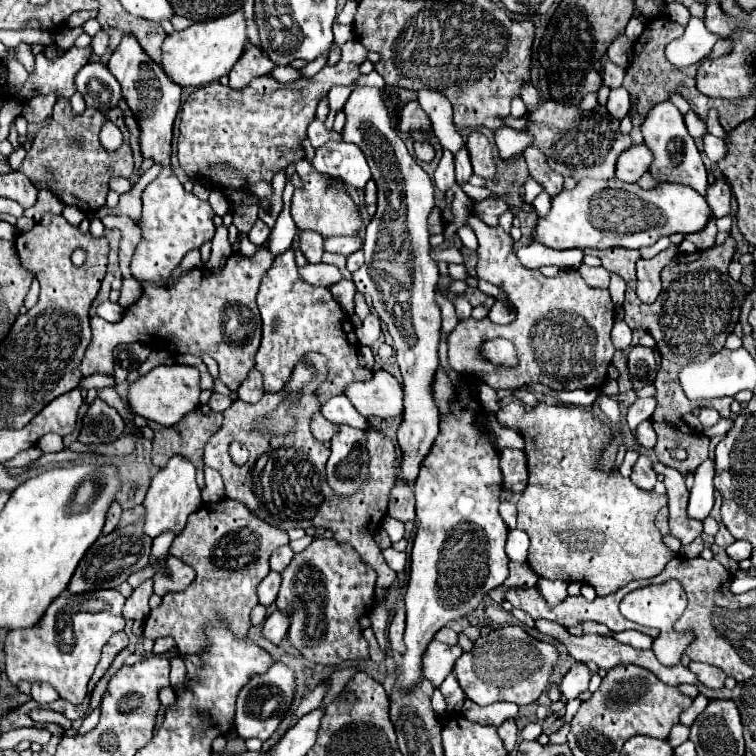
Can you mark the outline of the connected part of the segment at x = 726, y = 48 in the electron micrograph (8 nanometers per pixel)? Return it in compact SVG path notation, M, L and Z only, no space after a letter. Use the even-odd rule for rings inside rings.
M717 40L717 44L715 44L715 48L713 48L713 52L709 54L709 58L713 60L713 58L721 58L721 56L727 56L729 52L733 50L733 42L731 40Z

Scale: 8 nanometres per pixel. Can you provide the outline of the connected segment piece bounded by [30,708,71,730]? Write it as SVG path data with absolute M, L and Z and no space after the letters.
M38 708L30 712L31 718L36 723L57 723L65 730L71 728L71 721L61 713L46 708Z

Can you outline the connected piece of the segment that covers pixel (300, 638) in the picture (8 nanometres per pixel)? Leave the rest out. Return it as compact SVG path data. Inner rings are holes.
M313 540L307 550L295 554L291 564L281 572L281 590L275 600L275 606L285 612L289 610L289 632L287 640L297 652L323 666L339 666L355 660L369 660L369 644L361 636L363 628L359 618L365 616L375 606L375 570L363 562L363 558L349 544L339 544L337 540Z

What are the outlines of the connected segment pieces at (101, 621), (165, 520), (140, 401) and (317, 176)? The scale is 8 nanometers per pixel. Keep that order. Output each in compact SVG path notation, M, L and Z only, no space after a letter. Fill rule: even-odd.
M91 590L83 594L63 592L51 602L41 622L33 628L11 630L5 640L5 666L7 678L17 684L19 680L27 682L49 682L59 698L81 704L87 694L87 682L93 676L95 666L101 658L101 648L107 640L125 628L121 618L125 598L109 590ZM85 610L85 612L75 612Z
M173 456L167 466L163 470L159 470L157 476L153 476L149 492L143 500L145 506L145 526L143 532L149 538L157 538L163 532L173 532L173 534L181 534L183 528L187 526L187 518L189 514L193 514L195 510L199 510L203 506L201 500L201 490L195 482L195 466L193 462L181 458L181 456Z
M157 366L149 374L139 376L127 388L127 402L133 414L143 416L145 420L153 420L161 426L175 426L187 412L199 406L199 370L191 366Z
M299 160L295 164L295 172L301 178L303 186L295 188L293 200L291 200L291 216L299 230L313 230L321 234L323 238L329 236L359 236L359 230L363 226L363 216L357 210L355 202L345 190L343 182L331 182L327 174L317 172L307 160Z

